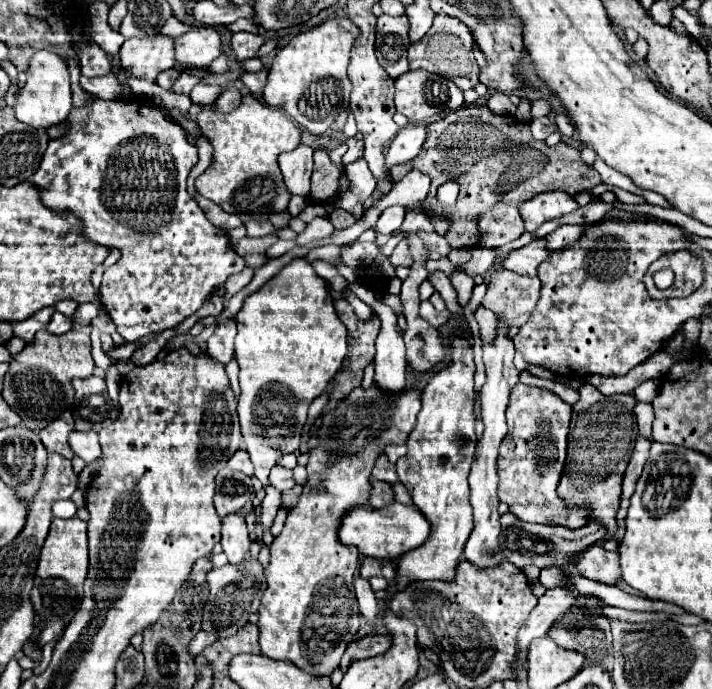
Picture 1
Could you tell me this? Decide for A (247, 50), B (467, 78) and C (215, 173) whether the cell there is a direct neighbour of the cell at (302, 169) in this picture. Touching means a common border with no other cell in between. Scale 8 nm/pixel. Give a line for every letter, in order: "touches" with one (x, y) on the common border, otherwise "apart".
A: apart
B: apart
C: touches (280, 167)

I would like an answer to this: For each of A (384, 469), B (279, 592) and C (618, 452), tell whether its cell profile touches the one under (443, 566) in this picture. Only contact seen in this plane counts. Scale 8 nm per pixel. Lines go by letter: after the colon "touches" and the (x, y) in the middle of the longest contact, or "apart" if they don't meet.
A: touches (396, 472)
B: touches (415, 418)
C: apart

